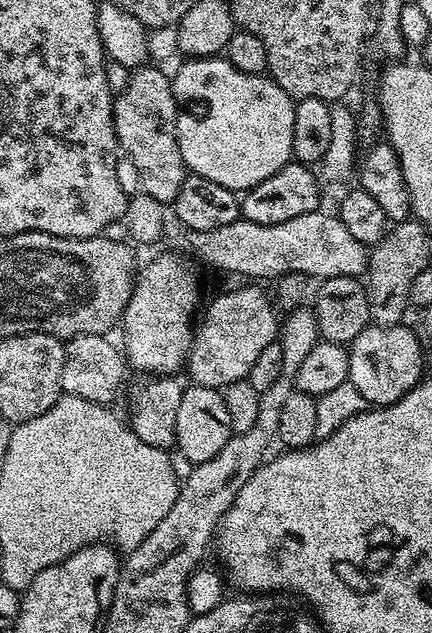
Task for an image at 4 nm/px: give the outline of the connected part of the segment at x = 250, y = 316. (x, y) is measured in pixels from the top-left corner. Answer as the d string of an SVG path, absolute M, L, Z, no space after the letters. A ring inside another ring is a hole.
M235 288L224 296L219 296L207 308L207 313L198 321L191 337L191 353L187 355L186 371L191 371L191 376L196 385L201 388L218 388L220 390L227 385L246 380L253 367L253 362L261 355L261 350L277 340L280 321L275 320L276 309L272 301L259 288Z

